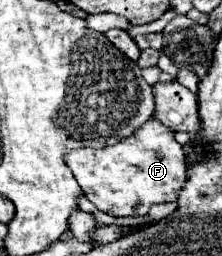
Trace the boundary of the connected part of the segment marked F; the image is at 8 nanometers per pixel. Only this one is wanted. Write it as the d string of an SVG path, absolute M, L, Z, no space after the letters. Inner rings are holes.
M150 118L132 136L108 148L80 148L66 156L84 196L110 216L144 216L152 204L174 202L186 182L184 146L174 140L174 132Z

